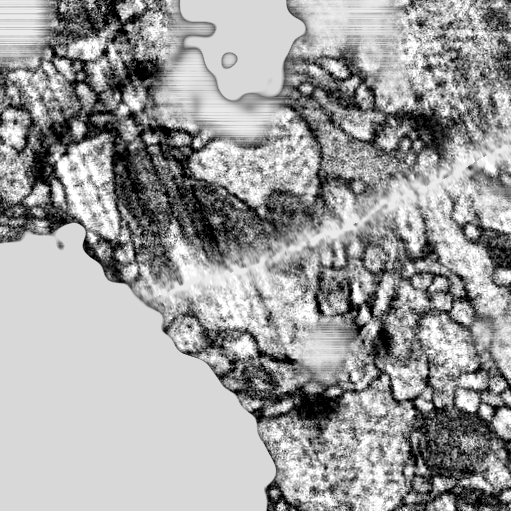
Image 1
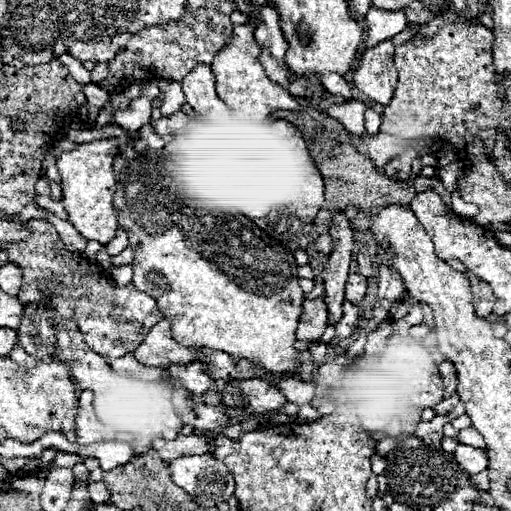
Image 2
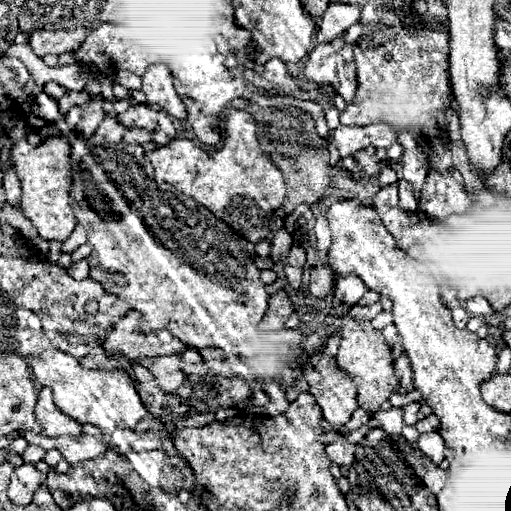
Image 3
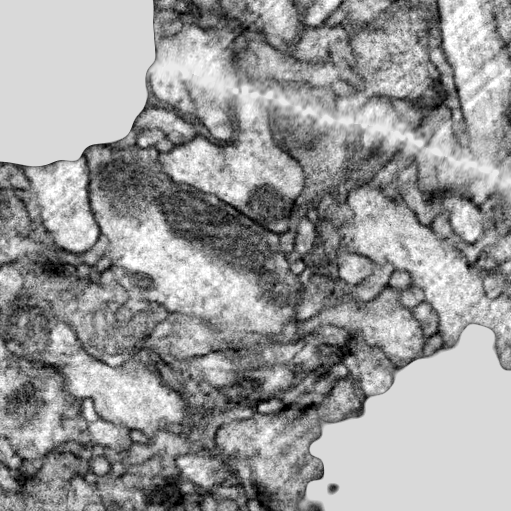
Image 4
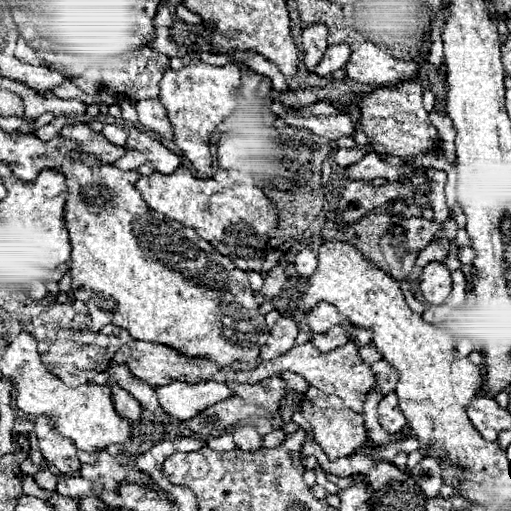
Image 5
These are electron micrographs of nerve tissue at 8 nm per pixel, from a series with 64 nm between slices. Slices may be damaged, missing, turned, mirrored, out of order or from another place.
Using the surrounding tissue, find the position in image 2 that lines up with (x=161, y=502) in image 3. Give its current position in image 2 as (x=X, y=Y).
(x=198, y=508)

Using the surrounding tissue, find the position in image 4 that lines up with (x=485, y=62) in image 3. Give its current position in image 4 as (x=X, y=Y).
(x=476, y=27)

